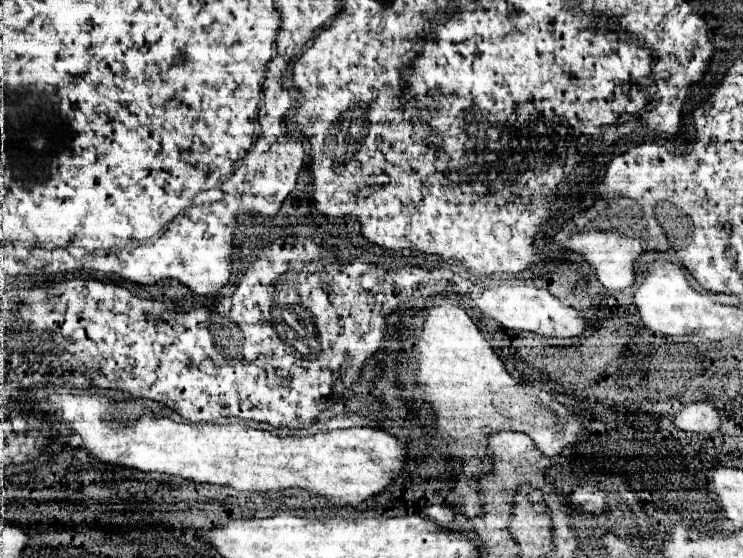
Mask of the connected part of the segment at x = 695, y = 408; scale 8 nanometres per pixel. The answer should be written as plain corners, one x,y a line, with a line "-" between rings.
688,403
672,417
674,425
686,433
712,433
720,427
720,417
710,403

